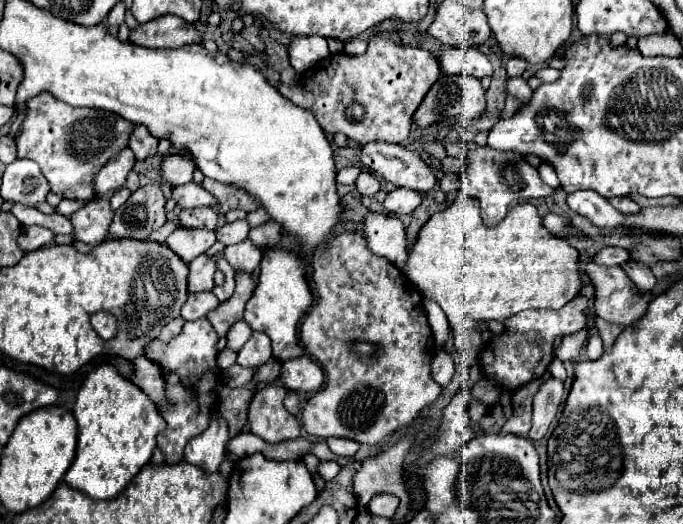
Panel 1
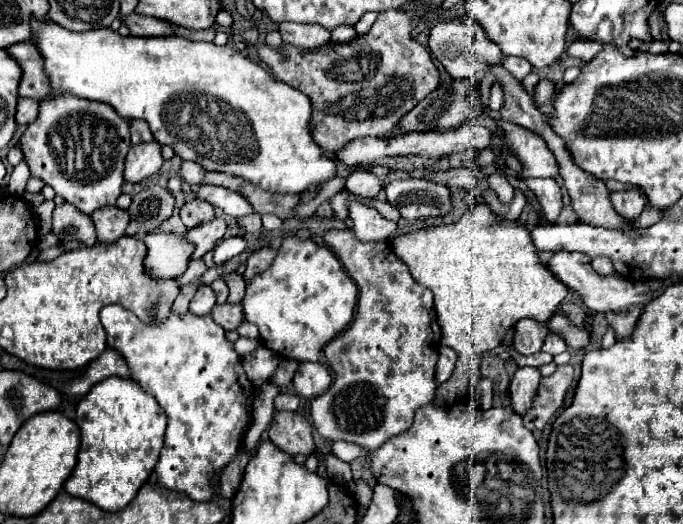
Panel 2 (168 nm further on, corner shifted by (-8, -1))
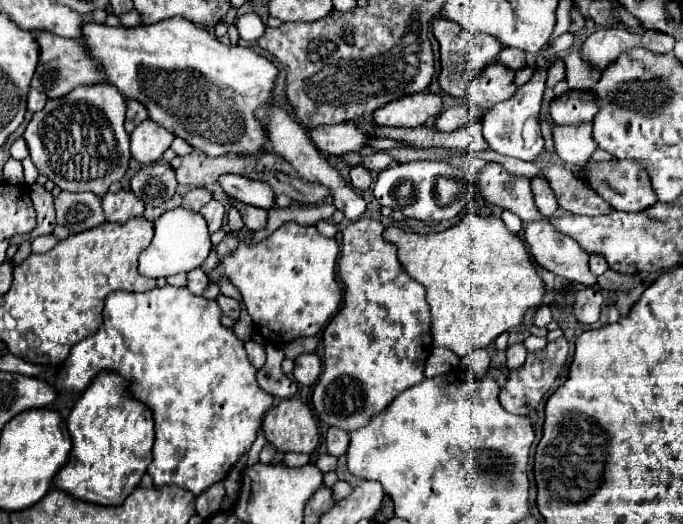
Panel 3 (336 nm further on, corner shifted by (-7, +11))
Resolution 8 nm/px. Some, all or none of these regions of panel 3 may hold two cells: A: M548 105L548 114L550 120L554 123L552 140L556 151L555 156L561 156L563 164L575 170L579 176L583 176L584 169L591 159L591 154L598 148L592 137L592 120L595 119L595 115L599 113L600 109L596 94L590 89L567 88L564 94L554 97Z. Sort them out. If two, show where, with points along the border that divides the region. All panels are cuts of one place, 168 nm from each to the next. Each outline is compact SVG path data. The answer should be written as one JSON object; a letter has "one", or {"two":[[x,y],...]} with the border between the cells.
{"A":{"two":[[591,123],[572,125],[554,125]]}}

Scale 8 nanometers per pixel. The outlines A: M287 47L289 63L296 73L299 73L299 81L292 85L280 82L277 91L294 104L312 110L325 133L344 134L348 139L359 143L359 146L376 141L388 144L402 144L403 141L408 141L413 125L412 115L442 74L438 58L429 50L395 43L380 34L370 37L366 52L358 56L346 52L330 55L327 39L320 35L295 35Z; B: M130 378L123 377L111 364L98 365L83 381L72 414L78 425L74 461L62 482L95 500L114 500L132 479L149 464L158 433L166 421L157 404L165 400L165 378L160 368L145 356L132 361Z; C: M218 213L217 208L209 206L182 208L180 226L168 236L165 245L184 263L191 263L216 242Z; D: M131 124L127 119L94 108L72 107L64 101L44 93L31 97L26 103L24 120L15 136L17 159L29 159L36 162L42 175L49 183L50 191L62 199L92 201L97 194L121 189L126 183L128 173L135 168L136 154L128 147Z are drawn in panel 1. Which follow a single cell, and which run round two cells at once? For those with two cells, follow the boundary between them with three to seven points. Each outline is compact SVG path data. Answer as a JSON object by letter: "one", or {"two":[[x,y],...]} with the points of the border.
{"A":{"two":[[329,55],[321,58],[299,74]]},"B":{"two":[[128,380],[131,380],[156,404]]},"C":{"two":[[180,226],[188,228],[204,227],[214,231]]},"D":{"two":[[127,146],[112,156],[93,178],[96,194]]}}

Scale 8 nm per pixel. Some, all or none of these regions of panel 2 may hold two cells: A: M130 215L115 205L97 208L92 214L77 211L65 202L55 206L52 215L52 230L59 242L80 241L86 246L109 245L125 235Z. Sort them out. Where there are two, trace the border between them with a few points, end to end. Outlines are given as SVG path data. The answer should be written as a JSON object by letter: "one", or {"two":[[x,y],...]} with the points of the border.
{"A":{"two":[[89,214],[94,228],[95,244]]}}

